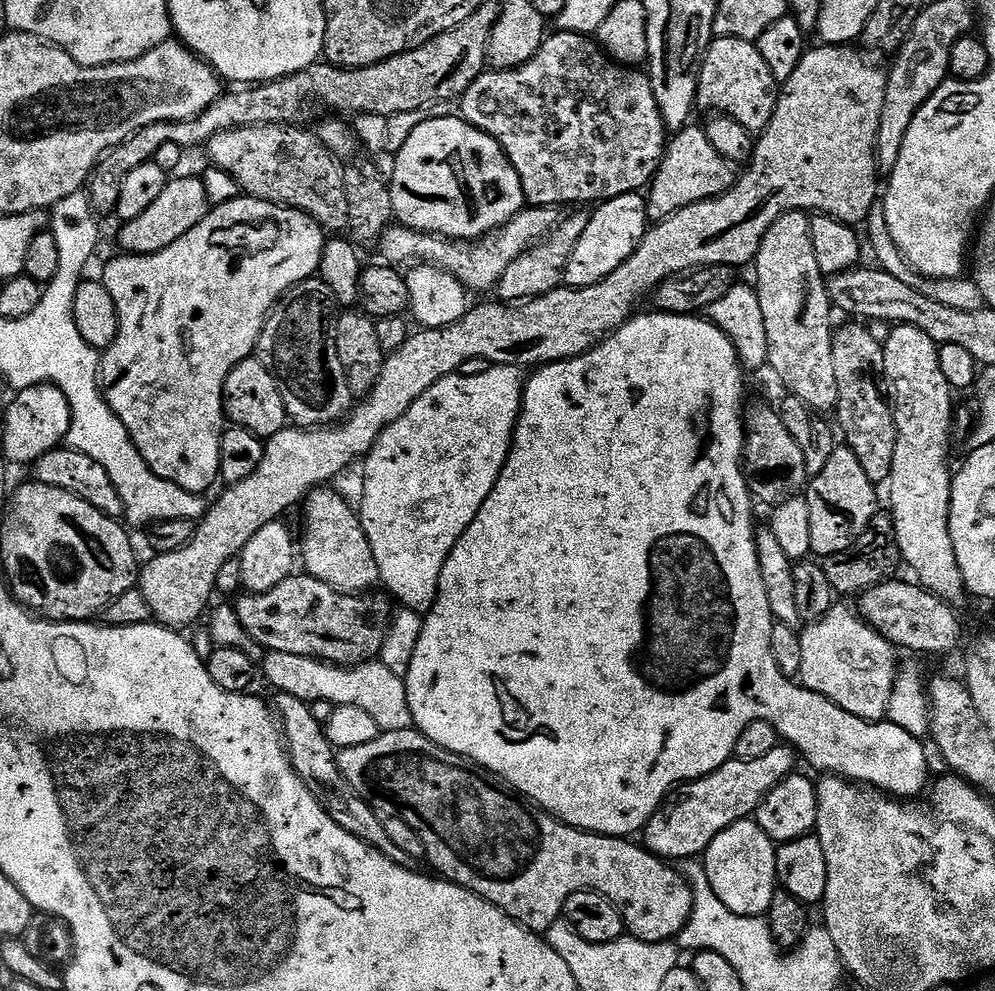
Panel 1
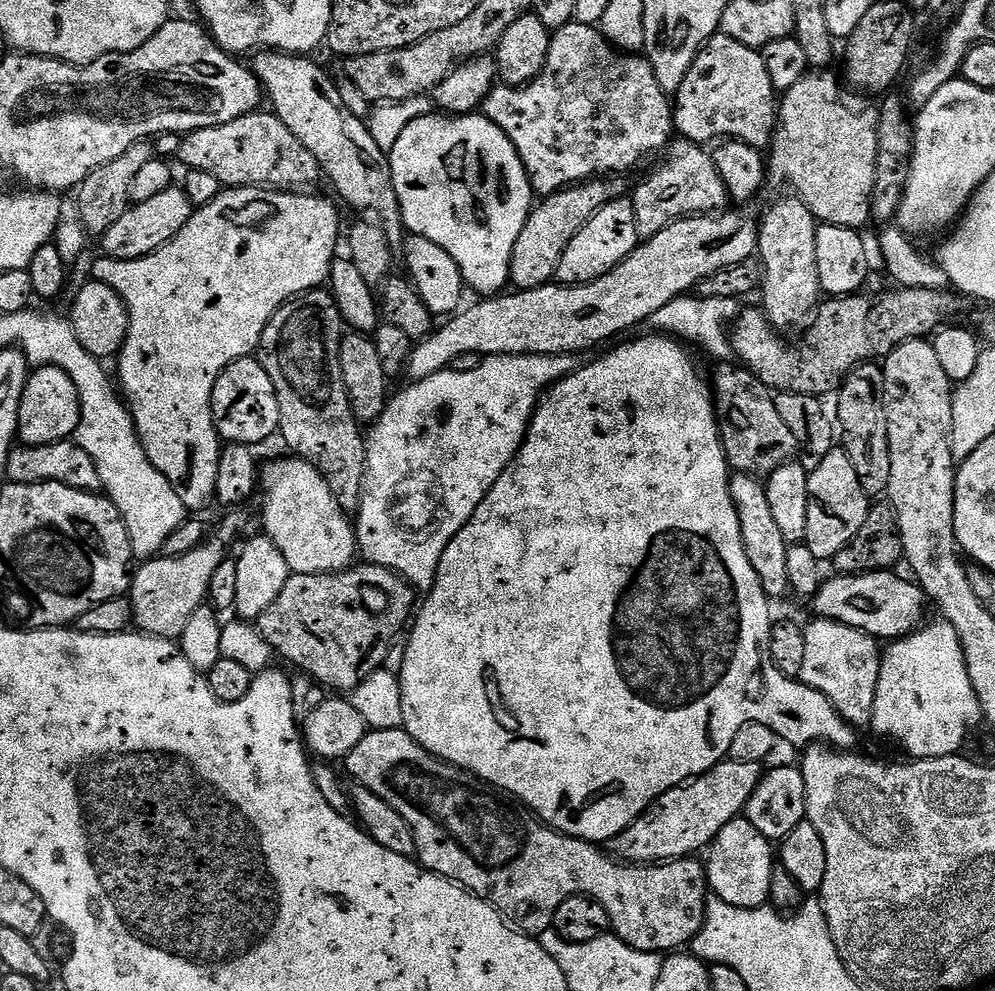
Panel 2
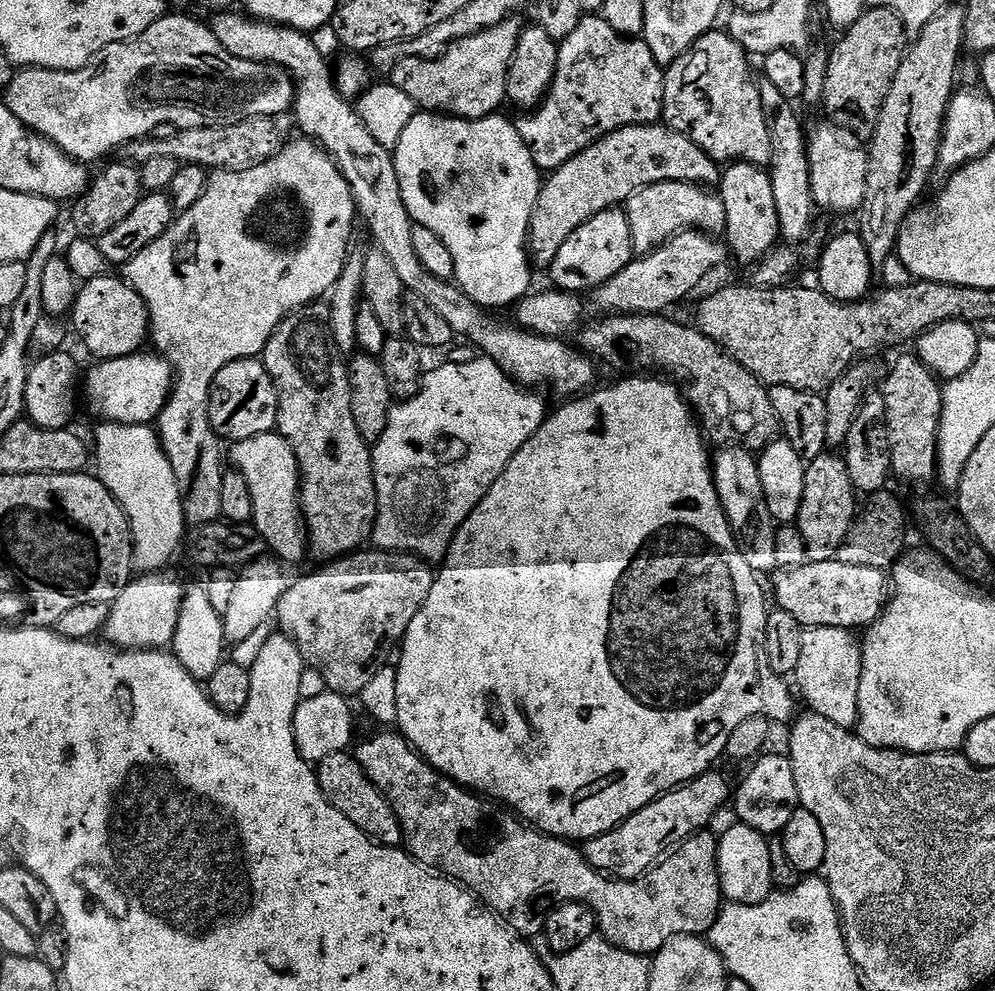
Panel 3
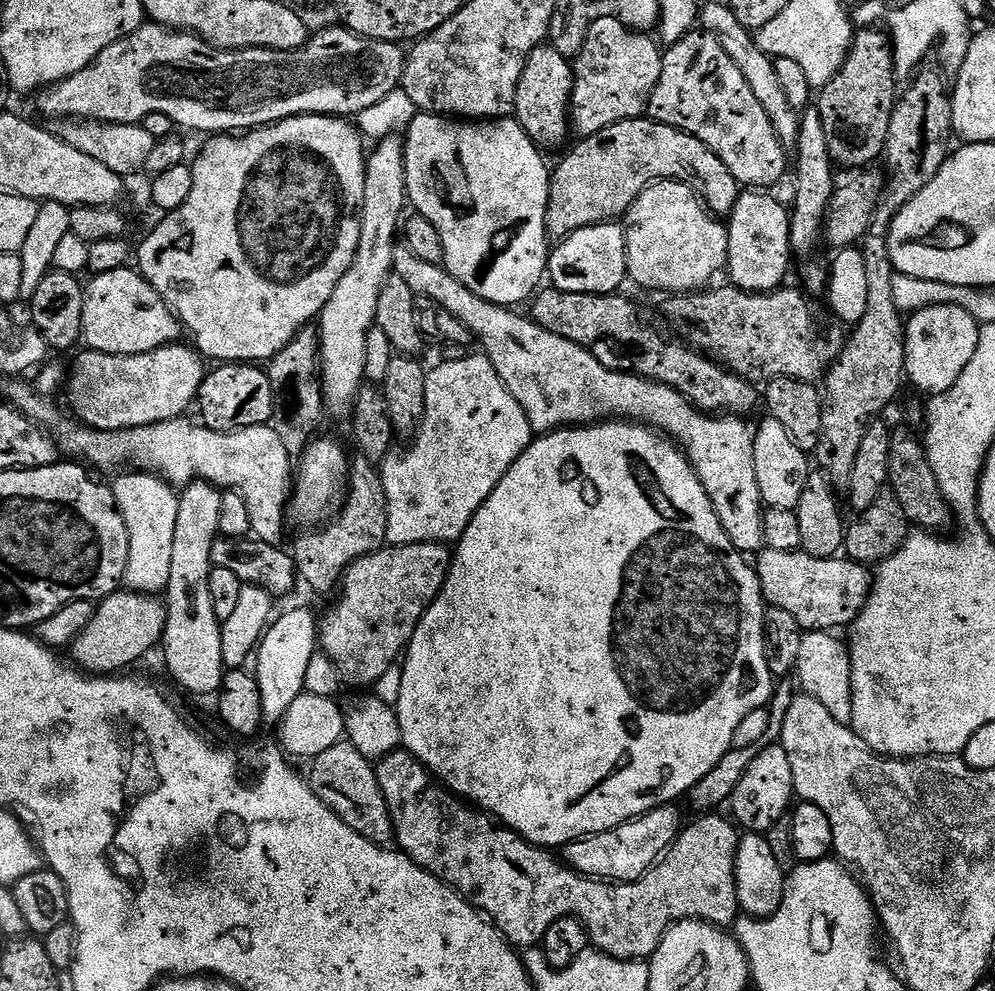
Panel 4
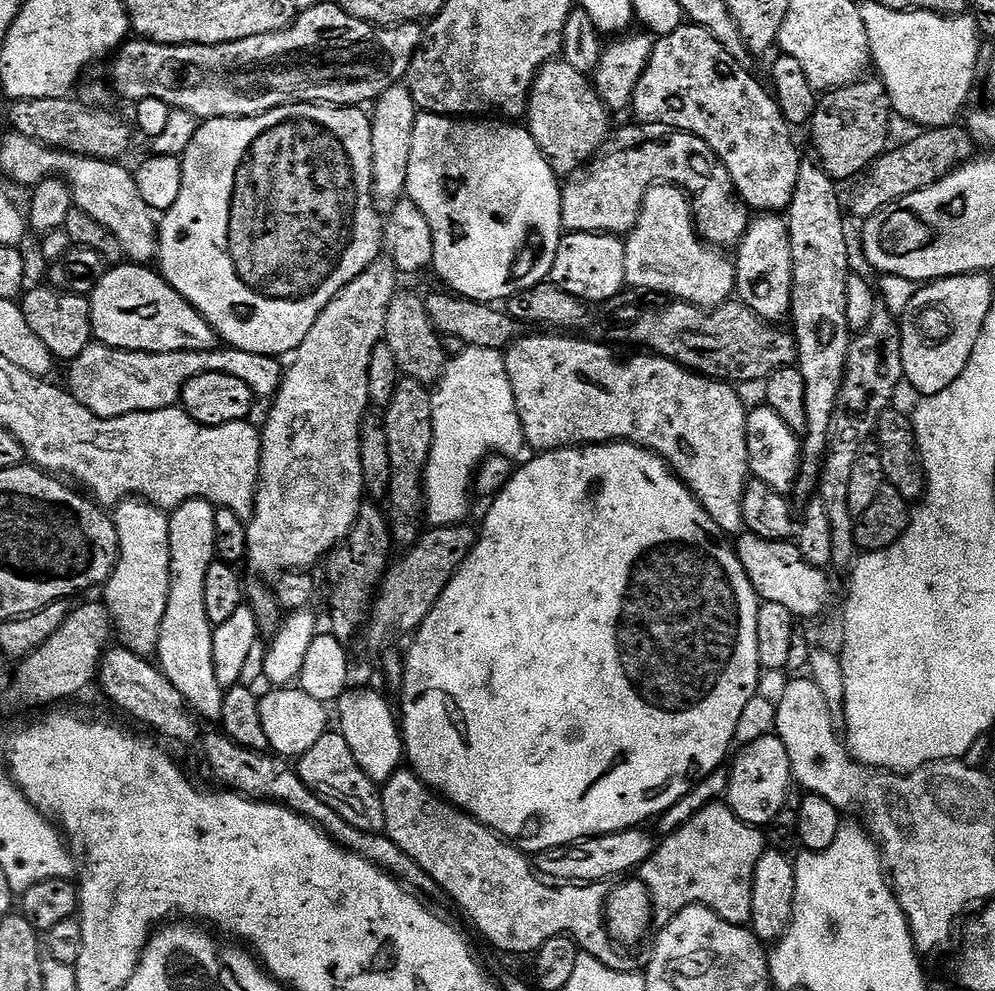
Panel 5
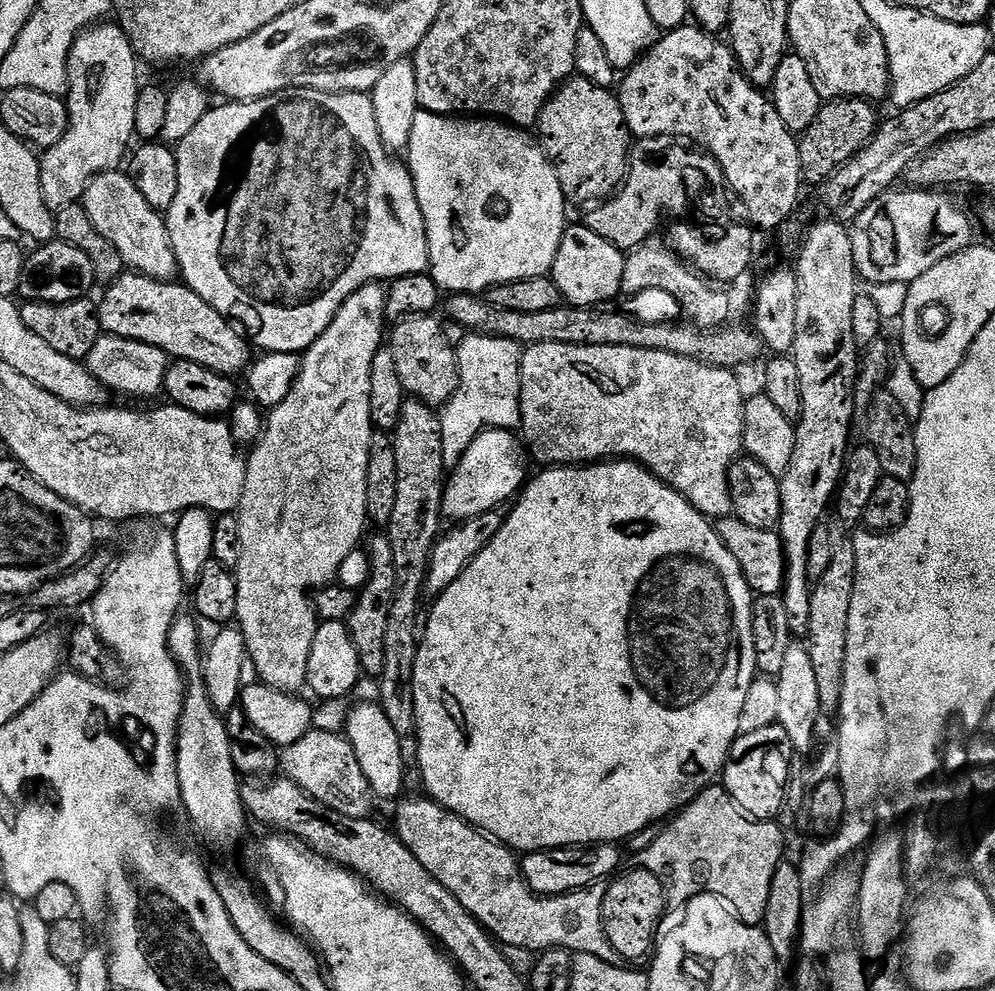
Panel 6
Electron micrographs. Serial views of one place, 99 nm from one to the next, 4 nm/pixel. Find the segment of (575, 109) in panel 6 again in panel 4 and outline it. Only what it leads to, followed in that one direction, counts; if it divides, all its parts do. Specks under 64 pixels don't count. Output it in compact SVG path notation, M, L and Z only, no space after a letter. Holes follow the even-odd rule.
M541 46L530 54L522 70L516 91L514 119L541 150L565 147L564 139L570 136L570 109L572 107L573 61L568 60L551 46Z

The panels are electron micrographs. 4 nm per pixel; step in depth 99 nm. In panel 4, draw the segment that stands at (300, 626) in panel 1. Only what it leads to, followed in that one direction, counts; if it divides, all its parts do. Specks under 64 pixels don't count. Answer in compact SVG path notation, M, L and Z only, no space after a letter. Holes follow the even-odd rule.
M401 544L385 546L369 556L358 558L344 572L340 582L336 605L318 620L318 648L336 668L336 675L352 690L368 690L376 685L382 674L401 659L412 640L418 622L426 614L452 568L454 552L446 544Z

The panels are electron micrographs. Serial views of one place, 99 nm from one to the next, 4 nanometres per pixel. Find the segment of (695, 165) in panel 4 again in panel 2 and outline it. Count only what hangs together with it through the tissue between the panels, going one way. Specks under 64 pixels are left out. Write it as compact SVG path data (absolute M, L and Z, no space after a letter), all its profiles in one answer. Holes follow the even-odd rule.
M597 178L585 180L583 184L574 184L555 192L552 196L543 197L528 215L518 242L514 242L514 254L510 258L508 279L513 289L525 292L553 283L556 267L574 234L602 210L610 201L623 197L624 184L620 178Z

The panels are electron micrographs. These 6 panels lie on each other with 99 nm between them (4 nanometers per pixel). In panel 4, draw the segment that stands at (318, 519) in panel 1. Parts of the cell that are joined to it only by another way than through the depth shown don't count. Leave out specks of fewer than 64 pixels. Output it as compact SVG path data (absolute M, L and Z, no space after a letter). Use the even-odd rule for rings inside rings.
M20 378L7 381L4 396L9 405L16 411L23 412L30 420L50 430L61 453L76 462L96 468L120 468L116 470L139 470L158 474L160 479L173 486L187 486L193 480L204 480L207 484L230 492L237 492L246 502L246 514L250 514L252 536L267 544L279 545L284 536L284 516L286 520L286 503L290 494L290 487L294 478L294 460L288 448L277 434L271 423L258 426L246 426L229 432L215 432L201 426L191 424L188 418L158 422L157 424L140 425L137 428L118 429L113 432L100 432L98 429L85 427L80 422L67 420L60 416L56 408L51 408L49 401L41 396L31 383L23 384Z

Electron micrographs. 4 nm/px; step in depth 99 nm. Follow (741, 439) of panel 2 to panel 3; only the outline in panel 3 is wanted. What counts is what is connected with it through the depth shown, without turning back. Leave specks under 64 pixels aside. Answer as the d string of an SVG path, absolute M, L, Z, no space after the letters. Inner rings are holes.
M608 314L600 318L604 320L596 320L593 324L585 323L579 329L579 347L593 357L601 356L608 364L620 364L628 359L628 364L632 367L629 369L637 373L660 373L671 378L713 445L731 445L732 432L736 436L744 436L743 447L749 450L762 450L777 439L778 421L766 385L757 376L750 374L750 370L746 370L746 366L739 364L729 352L722 350L722 346L706 338L706 334L702 334L698 328L686 328L668 318L664 314Z

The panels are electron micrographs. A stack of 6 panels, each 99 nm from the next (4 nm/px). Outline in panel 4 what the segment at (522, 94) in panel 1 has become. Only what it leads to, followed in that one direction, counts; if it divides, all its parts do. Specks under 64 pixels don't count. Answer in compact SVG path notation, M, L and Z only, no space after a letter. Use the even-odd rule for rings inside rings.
M615 14L597 15L590 26L590 34L586 34L586 42L576 55L572 65L572 107L570 109L570 128L577 137L593 136L598 130L606 130L606 126L614 126L618 122L641 119L647 113L648 103L652 97L654 86L658 86L658 78L662 74L662 48L647 32L635 32L627 28Z

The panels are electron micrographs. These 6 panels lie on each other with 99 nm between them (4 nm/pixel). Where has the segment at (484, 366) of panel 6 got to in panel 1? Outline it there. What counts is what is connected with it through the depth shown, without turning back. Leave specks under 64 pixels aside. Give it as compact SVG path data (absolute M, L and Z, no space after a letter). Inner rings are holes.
M493 364L486 374L470 377L453 374L442 378L438 382L434 382L434 386L430 386L430 390L426 390L426 394L422 394L422 398L418 398L418 402L414 402L414 406L410 406L410 410L406 410L406 414L402 414L402 418L398 418L398 422L391 424L376 439L374 446L364 457L362 461L362 467L364 467L364 497L361 498L360 504L358 503L358 515L362 522L362 530L366 530L366 538L370 542L374 562L378 562L380 584L383 587L388 587L389 593L387 592L387 595L401 609L427 614L434 606L442 566L446 566L446 558L450 554L450 550L454 550L454 546L460 541L462 534L470 526L470 522L474 522L478 510L482 510L482 502L486 502L490 490L494 490L494 482L498 482L498 478L504 469L504 463L508 461L508 451L512 449L512 436L516 433L516 419L520 416L520 407L524 401L525 383L525 373L514 364Z

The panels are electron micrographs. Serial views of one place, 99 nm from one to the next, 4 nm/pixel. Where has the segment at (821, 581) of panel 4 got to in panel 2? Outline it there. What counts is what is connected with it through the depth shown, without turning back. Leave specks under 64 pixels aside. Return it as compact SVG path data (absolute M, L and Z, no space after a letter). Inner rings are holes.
M895 571L864 572L860 576L832 574L810 598L810 604L821 620L837 620L862 630L880 642L900 640L925 623L926 597L920 585L911 579L895 576Z

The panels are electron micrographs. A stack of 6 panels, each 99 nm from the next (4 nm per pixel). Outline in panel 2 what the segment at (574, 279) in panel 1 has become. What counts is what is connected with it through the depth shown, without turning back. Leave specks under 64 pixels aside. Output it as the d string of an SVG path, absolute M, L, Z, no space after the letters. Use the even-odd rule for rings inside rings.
M631 199L612 200L606 206L602 206L602 210L598 210L598 214L594 214L594 218L590 218L590 222L586 222L586 226L578 230L578 234L574 234L570 246L566 246L558 262L555 279L562 284L594 282L602 278L602 274L610 274L610 270L621 264L639 243L641 238L638 226L634 222L634 206Z

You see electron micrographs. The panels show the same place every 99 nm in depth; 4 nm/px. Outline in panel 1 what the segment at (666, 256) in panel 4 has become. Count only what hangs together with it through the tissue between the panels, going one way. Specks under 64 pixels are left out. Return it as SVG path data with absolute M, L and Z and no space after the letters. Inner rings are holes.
M689 126L675 133L667 141L660 168L646 189L649 221L659 222L686 206L729 192L738 179L737 173L732 171L733 165L722 154L718 154L718 150L714 150L703 127Z

